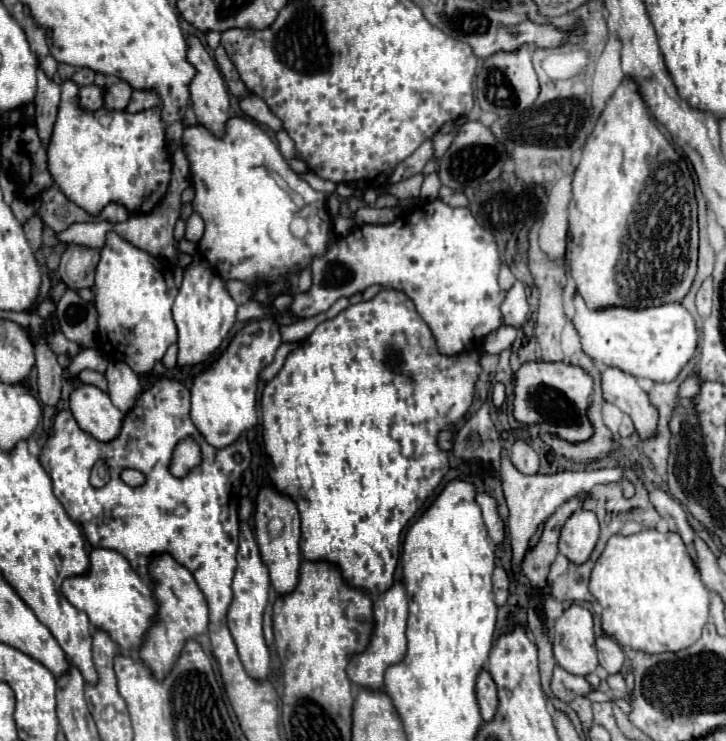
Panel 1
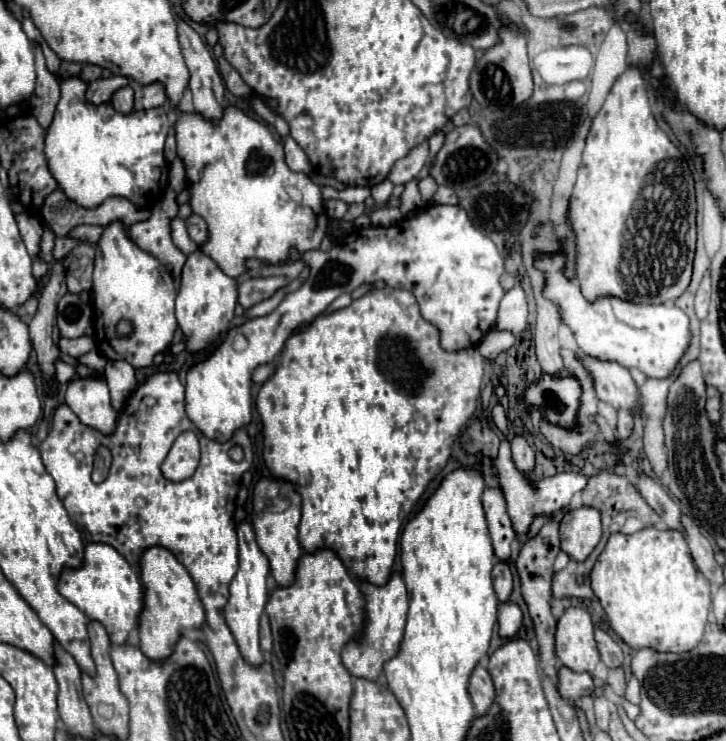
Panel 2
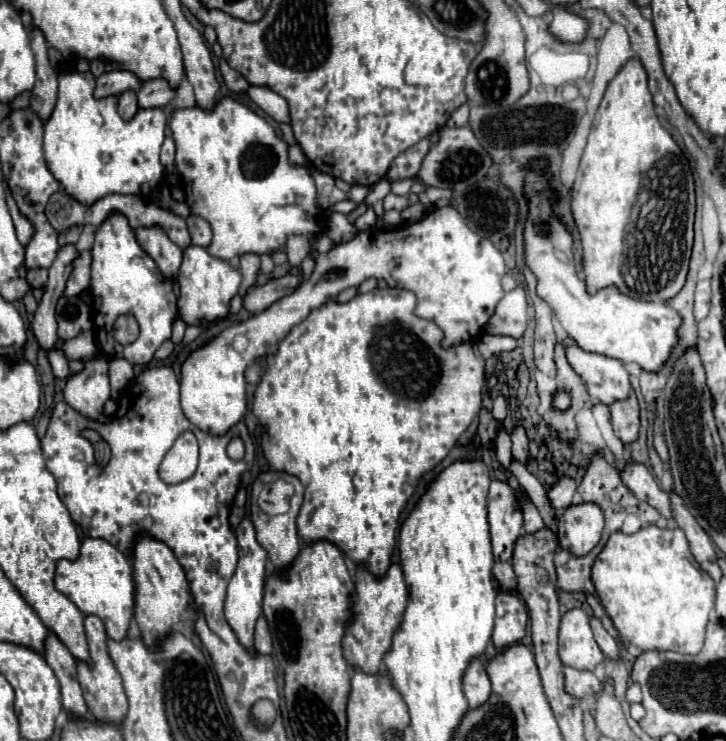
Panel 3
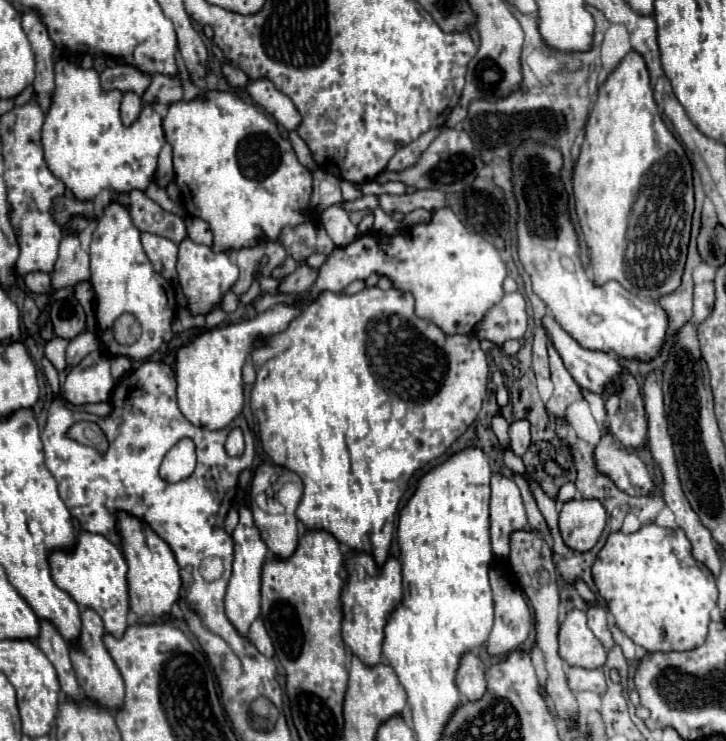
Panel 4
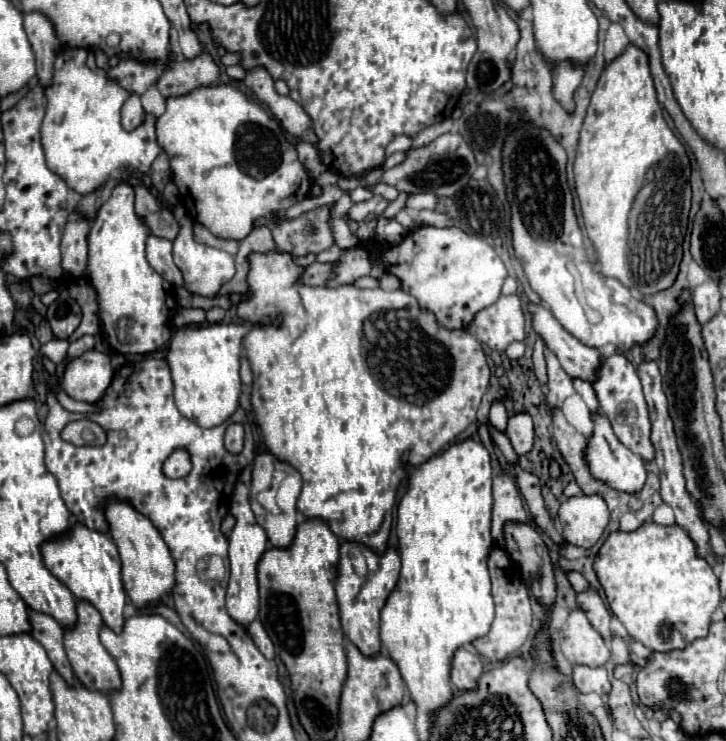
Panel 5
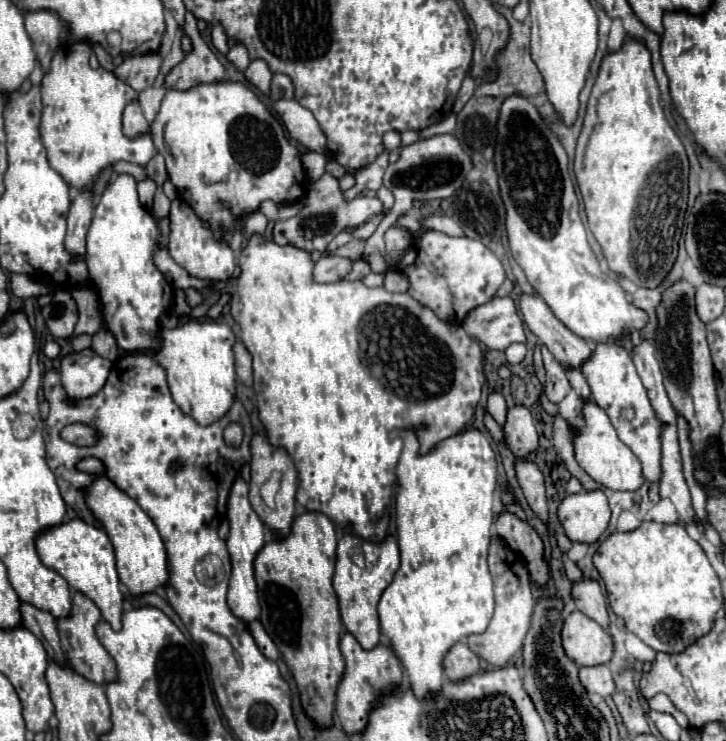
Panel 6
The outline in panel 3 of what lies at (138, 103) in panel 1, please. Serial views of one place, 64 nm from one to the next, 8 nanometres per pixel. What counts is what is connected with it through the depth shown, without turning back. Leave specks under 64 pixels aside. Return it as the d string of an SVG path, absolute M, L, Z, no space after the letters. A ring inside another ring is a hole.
M154 78L144 82L144 88L138 92L140 108L162 108L172 98L176 98L176 88L172 88L164 78Z

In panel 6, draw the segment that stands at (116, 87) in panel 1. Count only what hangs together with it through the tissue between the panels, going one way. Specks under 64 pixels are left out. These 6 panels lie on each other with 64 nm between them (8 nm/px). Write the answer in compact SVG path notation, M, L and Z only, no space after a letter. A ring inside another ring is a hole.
M134 100L132 104L128 104L128 108L124 110L124 136L128 138L138 138L142 134L146 134L150 128L150 124L146 122L146 118L140 112L138 102Z

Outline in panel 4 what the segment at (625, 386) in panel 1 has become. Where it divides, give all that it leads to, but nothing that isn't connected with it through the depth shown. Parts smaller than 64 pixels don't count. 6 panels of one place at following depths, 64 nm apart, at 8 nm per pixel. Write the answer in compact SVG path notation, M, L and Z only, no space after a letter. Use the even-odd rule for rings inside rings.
M550 314L542 318L542 326L546 328L548 342L560 354L566 370L584 390L602 394L604 386L620 374L622 366L616 358L610 358L604 352L582 348Z

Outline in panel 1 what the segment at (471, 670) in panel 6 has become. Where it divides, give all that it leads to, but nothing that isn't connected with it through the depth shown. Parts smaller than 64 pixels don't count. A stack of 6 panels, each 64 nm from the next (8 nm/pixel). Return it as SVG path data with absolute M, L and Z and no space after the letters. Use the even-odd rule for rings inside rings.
M480 670L476 676L476 700L480 706L480 714L484 720L492 720L496 708L498 708L498 696L496 696L496 684L488 670Z

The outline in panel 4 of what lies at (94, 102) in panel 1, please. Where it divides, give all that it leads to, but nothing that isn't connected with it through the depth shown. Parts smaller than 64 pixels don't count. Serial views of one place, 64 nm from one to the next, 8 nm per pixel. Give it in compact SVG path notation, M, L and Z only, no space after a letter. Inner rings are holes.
M118 64L114 68L106 68L100 78L106 90L118 88L122 92L136 92L138 96L142 96L150 86L152 74L144 74L130 64Z

